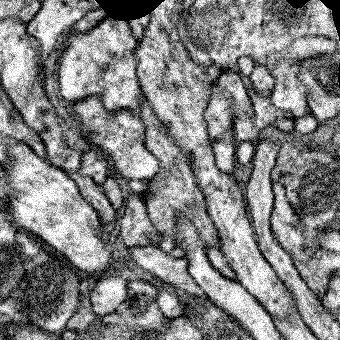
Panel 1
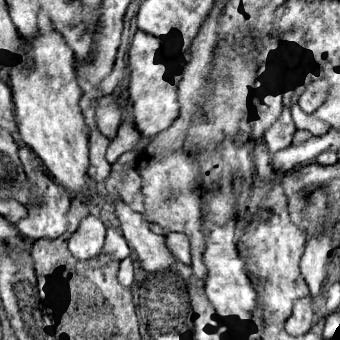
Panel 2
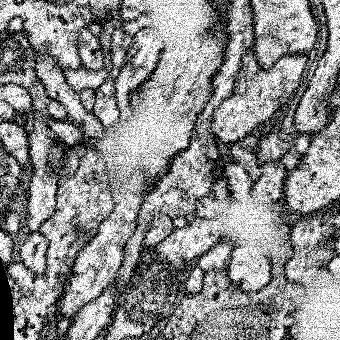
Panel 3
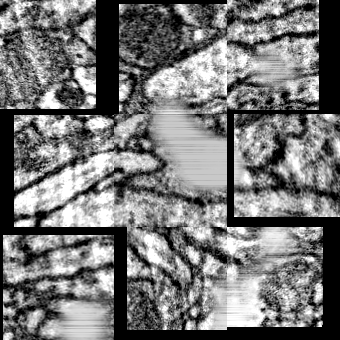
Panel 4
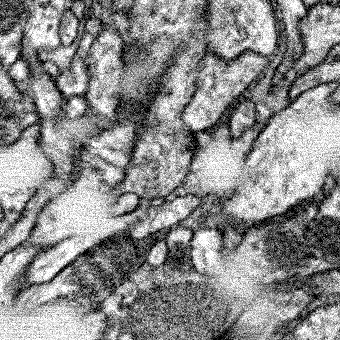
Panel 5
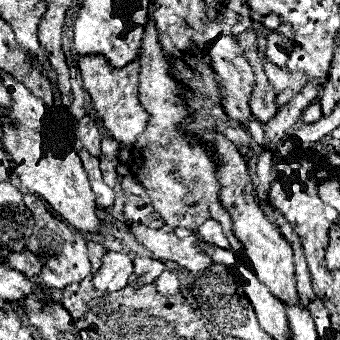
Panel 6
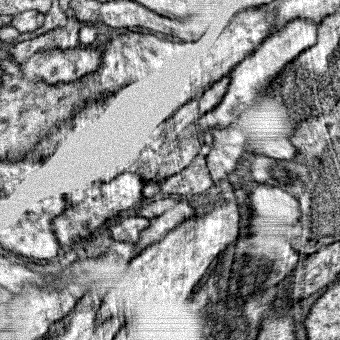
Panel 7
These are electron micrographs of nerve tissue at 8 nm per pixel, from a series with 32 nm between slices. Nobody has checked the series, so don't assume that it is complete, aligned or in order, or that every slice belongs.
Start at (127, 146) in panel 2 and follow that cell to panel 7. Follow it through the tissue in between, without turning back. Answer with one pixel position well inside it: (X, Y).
(152, 210)

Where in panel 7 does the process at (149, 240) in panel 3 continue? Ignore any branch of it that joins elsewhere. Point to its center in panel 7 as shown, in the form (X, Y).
(211, 99)

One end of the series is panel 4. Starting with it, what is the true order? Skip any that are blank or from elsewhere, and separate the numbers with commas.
4, 1, 7, 5, 6, 2, 3

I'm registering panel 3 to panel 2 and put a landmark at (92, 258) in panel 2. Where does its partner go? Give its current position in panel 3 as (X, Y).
(236, 284)

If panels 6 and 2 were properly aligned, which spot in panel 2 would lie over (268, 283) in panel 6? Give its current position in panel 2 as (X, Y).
(217, 303)

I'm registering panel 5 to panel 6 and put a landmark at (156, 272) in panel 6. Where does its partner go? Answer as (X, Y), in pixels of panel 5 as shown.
(170, 242)

